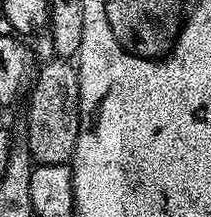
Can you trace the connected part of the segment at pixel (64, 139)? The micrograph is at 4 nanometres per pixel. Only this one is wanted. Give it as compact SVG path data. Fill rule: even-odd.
M50 59L38 66L29 85L31 106L27 109L25 144L35 165L70 162L79 134L79 71L70 60Z

